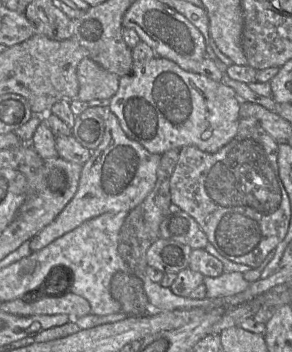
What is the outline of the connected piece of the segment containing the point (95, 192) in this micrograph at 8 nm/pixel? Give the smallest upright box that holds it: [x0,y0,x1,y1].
[29,111,161,252]

